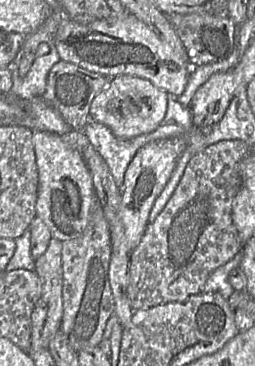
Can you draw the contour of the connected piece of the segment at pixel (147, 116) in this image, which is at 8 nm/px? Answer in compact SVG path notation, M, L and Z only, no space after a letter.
M120 75L110 78L107 86L95 96L89 113L92 120L106 125L117 138L132 139L156 130L165 117L169 96L147 79Z

